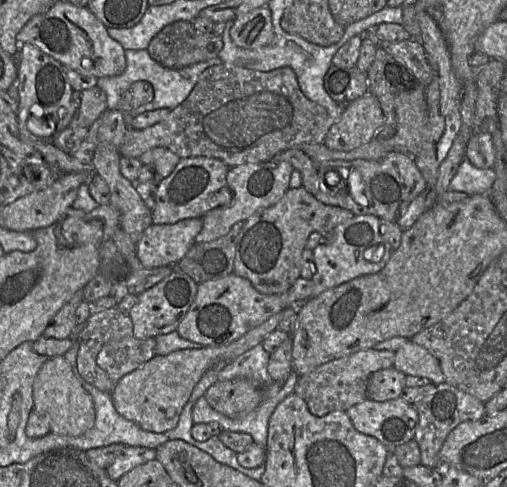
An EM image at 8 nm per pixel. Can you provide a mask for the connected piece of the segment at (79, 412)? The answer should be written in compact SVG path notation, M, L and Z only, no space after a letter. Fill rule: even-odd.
M64 356L50 357L41 366L33 383L34 410L45 415L50 423L50 432L59 435L77 437L95 424L95 407L91 395L75 377L72 367Z

